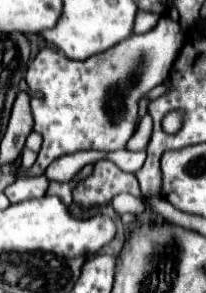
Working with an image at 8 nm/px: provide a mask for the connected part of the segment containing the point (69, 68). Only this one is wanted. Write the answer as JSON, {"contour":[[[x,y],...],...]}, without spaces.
{"contour":[[[162,16],[150,32],[130,36],[114,48],[82,62],[66,58],[56,48],[42,48],[26,72],[26,82],[32,98],[34,130],[42,134],[44,142],[34,166],[20,166],[18,172],[26,178],[34,178],[42,176],[46,166],[64,154],[78,150],[122,150],[136,130],[138,103],[144,92],[164,81],[182,44],[184,34],[180,24]]]}

